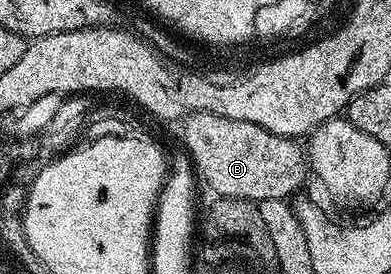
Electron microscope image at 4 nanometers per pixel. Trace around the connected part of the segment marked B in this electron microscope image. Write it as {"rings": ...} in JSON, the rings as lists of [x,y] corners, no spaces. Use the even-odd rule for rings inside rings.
{"rings":[[[198,111],[184,118],[185,144],[196,176],[218,198],[249,200],[256,203],[265,200],[291,198],[293,192],[305,181],[307,153],[291,137],[280,137],[267,132],[255,123],[239,119],[227,119],[218,113]]]}

